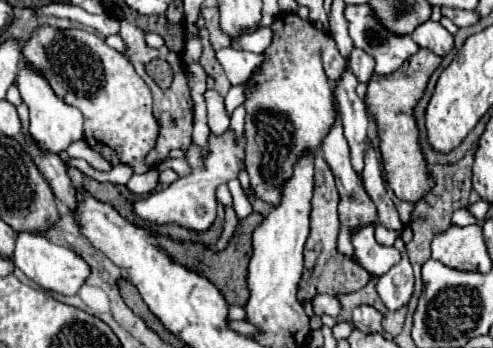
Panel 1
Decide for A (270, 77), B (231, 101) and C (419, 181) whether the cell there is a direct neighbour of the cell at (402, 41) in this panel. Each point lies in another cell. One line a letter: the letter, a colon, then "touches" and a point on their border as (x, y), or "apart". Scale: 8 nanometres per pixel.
A: apart
B: apart
C: touches (398, 67)

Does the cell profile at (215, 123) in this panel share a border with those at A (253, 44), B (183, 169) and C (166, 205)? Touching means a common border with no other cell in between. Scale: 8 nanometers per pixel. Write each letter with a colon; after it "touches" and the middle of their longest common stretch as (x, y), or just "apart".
A: apart
B: apart
C: touches (219, 134)

